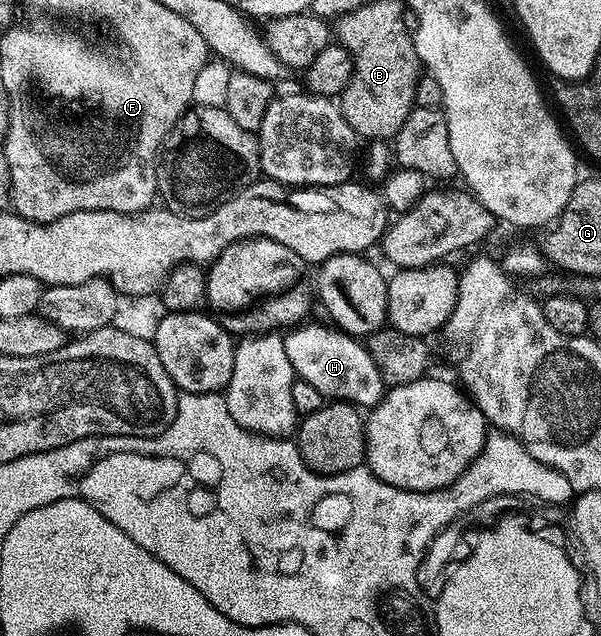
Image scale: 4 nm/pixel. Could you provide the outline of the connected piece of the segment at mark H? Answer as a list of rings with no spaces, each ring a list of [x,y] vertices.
[[[301,324],[282,337],[295,376],[318,387],[326,399],[343,399],[356,407],[375,405],[386,392],[385,376],[380,373],[365,346],[355,336],[335,327],[308,324]]]

